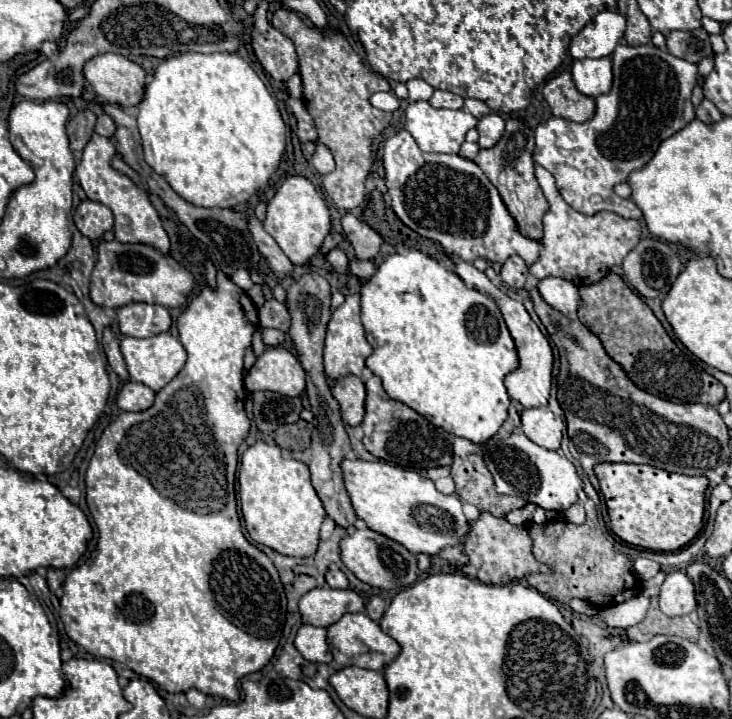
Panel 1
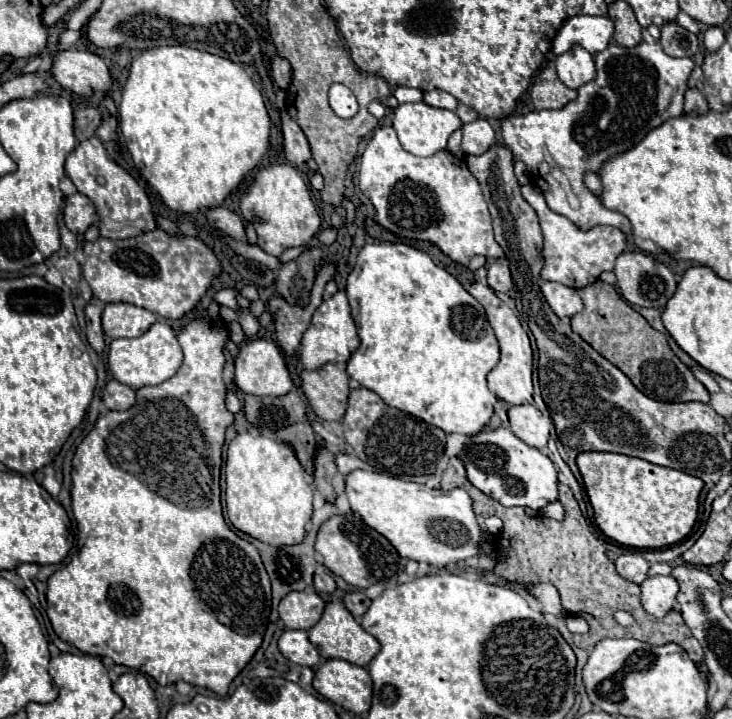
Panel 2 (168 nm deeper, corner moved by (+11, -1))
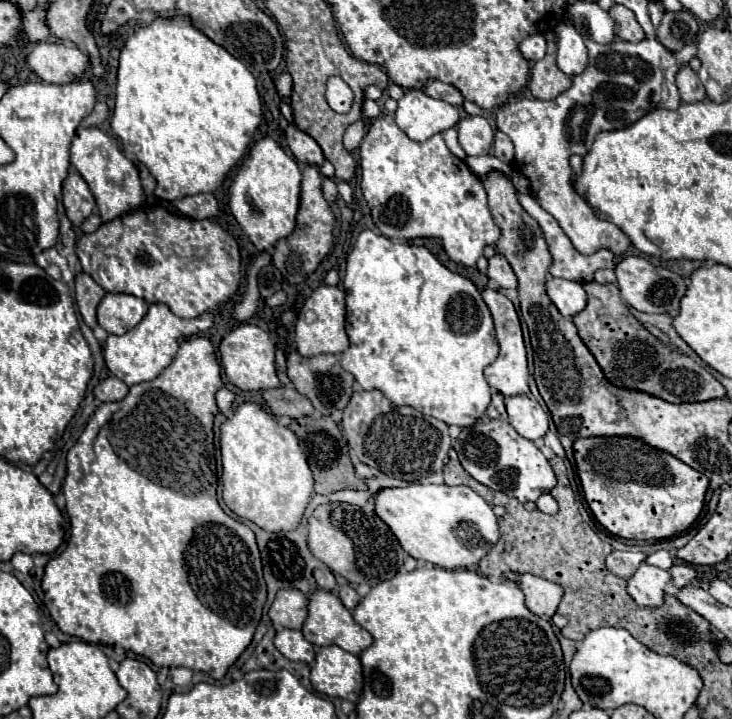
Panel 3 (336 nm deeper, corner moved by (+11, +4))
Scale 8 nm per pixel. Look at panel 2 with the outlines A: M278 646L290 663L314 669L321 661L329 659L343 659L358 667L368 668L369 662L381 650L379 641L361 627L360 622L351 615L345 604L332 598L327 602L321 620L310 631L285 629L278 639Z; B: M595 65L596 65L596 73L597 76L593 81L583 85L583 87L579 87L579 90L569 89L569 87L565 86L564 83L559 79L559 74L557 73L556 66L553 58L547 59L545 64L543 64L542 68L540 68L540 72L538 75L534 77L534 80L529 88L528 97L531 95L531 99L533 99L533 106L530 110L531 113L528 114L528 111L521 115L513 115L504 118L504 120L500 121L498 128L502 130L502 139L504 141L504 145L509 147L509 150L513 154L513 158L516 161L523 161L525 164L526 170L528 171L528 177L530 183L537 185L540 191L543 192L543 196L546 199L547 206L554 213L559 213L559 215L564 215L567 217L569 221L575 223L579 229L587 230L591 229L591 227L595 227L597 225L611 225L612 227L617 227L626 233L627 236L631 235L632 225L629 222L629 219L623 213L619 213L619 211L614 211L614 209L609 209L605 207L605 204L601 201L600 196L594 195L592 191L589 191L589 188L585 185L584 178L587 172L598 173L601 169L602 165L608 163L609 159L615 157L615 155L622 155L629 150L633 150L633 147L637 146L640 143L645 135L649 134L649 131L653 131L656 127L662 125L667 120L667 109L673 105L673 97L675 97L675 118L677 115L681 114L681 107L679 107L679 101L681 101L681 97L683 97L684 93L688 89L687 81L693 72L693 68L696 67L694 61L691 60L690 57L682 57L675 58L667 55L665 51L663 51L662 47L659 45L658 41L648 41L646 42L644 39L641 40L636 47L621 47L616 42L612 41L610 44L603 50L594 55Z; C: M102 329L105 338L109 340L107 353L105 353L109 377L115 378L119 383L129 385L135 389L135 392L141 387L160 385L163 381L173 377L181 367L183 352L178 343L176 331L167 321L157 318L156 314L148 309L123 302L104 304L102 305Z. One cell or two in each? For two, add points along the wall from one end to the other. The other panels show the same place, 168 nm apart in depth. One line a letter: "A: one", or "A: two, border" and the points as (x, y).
A: two, border (308, 632), (308, 640), (318, 650), (321, 660)
B: two, border (577, 90), (576, 97), (561, 108), (532, 109)
C: two, border (158, 318), (139, 335), (109, 340)

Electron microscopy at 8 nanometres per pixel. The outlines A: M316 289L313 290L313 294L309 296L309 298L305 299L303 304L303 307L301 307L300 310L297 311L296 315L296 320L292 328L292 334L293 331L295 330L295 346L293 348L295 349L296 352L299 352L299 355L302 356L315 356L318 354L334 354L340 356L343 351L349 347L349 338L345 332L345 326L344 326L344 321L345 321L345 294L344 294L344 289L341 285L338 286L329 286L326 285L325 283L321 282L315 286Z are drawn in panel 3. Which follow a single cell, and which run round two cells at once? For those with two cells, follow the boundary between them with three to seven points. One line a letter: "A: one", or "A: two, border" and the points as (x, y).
A: one

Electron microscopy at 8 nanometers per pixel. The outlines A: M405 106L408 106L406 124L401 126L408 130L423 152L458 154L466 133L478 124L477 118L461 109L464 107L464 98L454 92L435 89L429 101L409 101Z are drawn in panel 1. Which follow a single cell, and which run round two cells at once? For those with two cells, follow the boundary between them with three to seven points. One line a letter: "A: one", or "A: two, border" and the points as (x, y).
A: two, border (429, 101), (433, 107), (460, 109)

